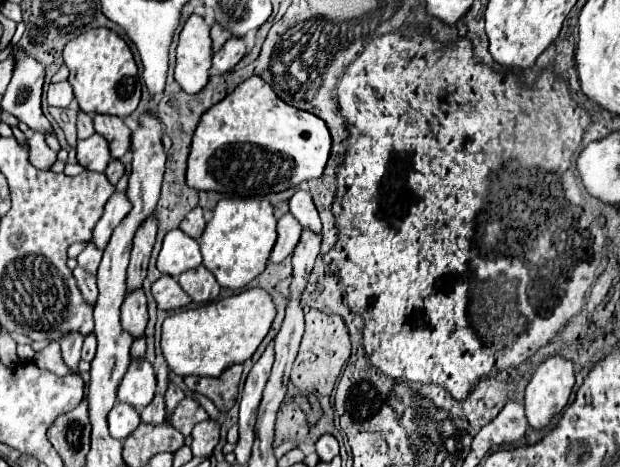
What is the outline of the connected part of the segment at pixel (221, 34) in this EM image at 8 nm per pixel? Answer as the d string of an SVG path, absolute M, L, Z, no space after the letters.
M219 25L211 27L211 39L213 39L213 53L217 53L225 41L231 37L231 33L227 33L227 29L219 29Z

